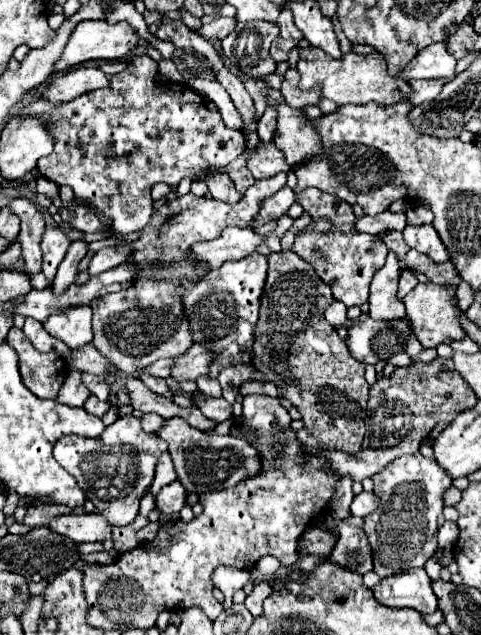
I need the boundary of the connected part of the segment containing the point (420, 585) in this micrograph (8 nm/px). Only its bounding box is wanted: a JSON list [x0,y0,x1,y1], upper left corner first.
[372,568,438,614]

